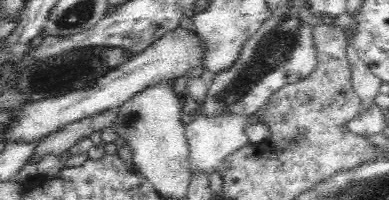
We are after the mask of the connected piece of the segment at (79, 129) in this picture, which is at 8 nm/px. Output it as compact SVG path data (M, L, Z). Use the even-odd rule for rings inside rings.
M115 108L106 109L92 117L84 117L82 120L64 125L60 130L44 136L29 161L36 164L37 160L46 153L60 156L82 137L90 136L91 132L102 132L111 128L115 119Z

